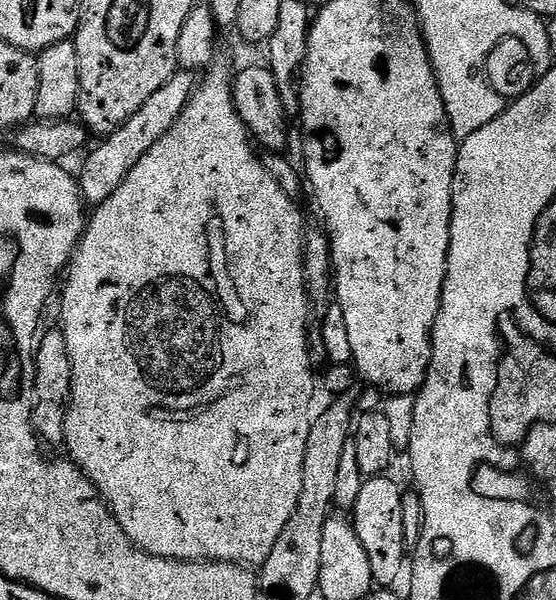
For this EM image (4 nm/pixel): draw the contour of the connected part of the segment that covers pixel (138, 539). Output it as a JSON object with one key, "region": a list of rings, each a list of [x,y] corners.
{"region":[[[223,78],[202,79],[201,85],[191,95],[189,104],[181,112],[181,116],[137,160],[133,172],[125,176],[121,188],[109,196],[101,205],[94,207],[89,221],[84,229],[83,237],[79,239],[78,247],[69,263],[69,273],[66,275],[67,283],[63,286],[63,303],[59,306],[59,318],[65,340],[69,344],[69,360],[73,364],[73,380],[71,381],[71,403],[67,406],[67,419],[65,420],[65,450],[68,450],[70,461],[74,462],[86,474],[87,479],[99,490],[99,497],[107,503],[113,516],[121,524],[125,536],[133,540],[135,546],[140,546],[147,554],[158,558],[172,558],[178,562],[231,562],[234,566],[244,568],[258,568],[269,560],[269,552],[273,552],[273,544],[277,544],[277,536],[285,532],[285,524],[289,524],[289,516],[297,508],[297,500],[301,500],[301,472],[305,472],[305,444],[309,444],[309,432],[313,421],[311,414],[311,397],[317,390],[317,378],[311,375],[313,359],[311,349],[307,346],[307,331],[309,329],[309,303],[307,289],[305,288],[305,272],[303,271],[303,214],[295,207],[296,203],[285,192],[281,192],[281,184],[273,180],[271,173],[263,167],[263,159],[257,153],[252,139],[249,137],[245,124],[237,116],[237,108],[233,104],[231,95],[231,82]]]}

